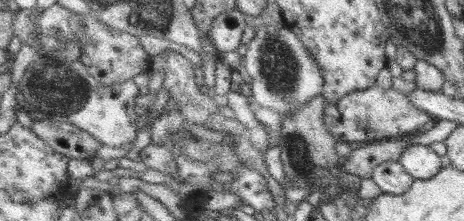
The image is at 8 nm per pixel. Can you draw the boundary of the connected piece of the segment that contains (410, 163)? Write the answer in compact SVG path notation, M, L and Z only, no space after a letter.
M414 143L401 153L399 162L414 179L432 179L440 172L440 156L422 144Z

